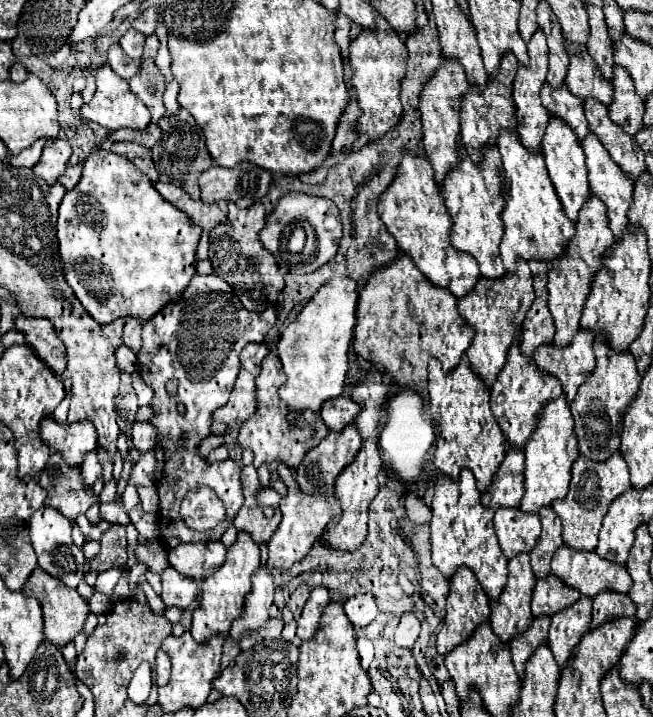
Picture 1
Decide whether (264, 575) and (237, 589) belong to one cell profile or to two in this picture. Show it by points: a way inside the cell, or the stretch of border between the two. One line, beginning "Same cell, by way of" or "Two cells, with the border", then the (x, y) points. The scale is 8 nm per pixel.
Two cells, with the border (229, 637), (233, 620), (241, 617), (241, 614), (244, 612), (246, 597), (249, 595), (249, 592), (252, 592), (252, 575), (261, 566)

